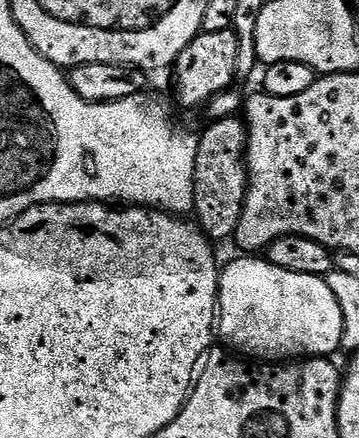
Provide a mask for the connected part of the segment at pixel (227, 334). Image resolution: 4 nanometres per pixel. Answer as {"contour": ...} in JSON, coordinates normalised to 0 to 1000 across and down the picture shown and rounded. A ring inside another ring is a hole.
{"contour":[[[666,582],[657,596],[618,607],[604,708],[604,760],[616,779],[621,769],[618,785],[646,788],[632,792],[710,829],[830,829],[869,815],[919,817],[933,811],[922,806],[947,804],[955,783],[950,701],[928,664],[916,664],[916,646],[894,632],[783,619],[783,610],[752,596],[721,591],[710,582]]]}

